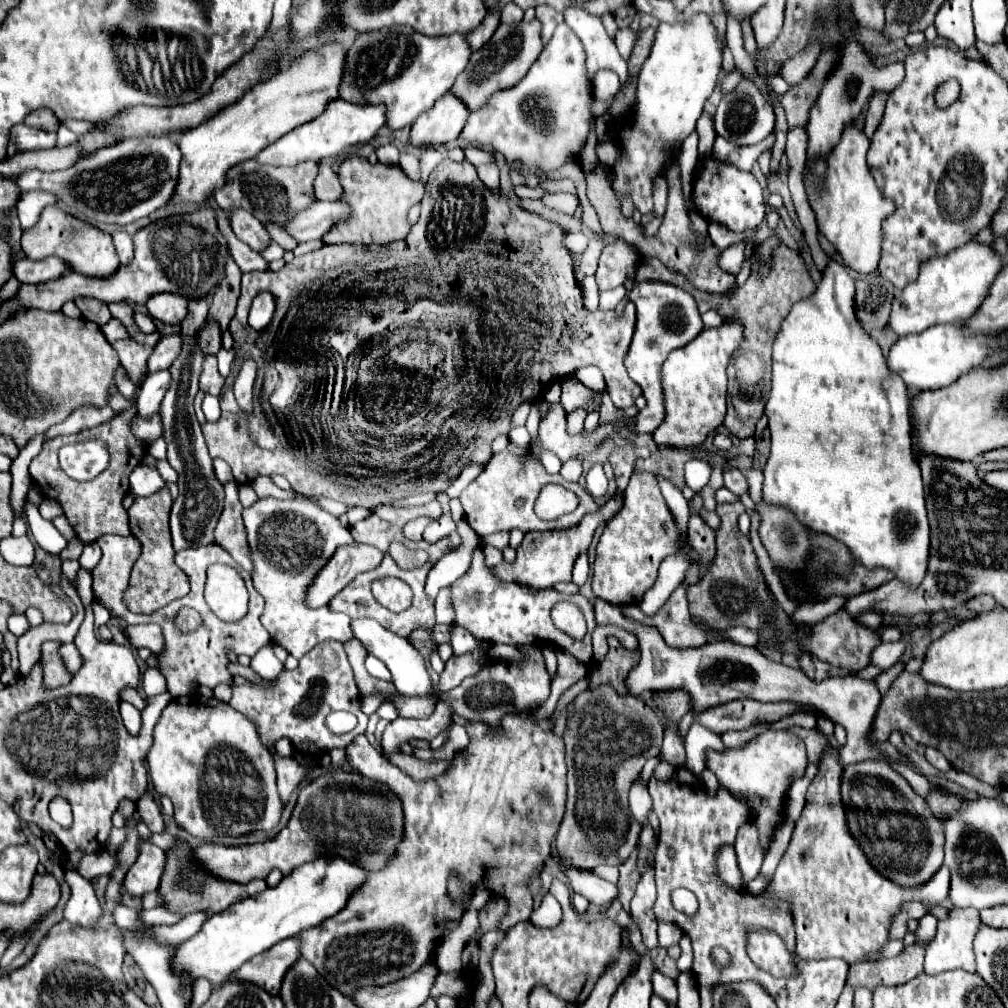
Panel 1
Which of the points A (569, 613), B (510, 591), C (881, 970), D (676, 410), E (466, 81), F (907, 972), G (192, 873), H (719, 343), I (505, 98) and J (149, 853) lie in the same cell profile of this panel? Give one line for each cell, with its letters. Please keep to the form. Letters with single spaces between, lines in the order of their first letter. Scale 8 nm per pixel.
A
B
C F
D H
E
G
I
J

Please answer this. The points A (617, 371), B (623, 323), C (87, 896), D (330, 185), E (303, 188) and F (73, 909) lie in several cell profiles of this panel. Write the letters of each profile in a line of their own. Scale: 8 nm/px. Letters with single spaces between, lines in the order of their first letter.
A B
C F
D
E

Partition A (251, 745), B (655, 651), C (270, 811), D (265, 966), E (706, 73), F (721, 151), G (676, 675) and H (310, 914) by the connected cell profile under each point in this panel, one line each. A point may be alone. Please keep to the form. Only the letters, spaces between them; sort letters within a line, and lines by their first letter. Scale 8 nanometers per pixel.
A C
B G
D
E
F
H

